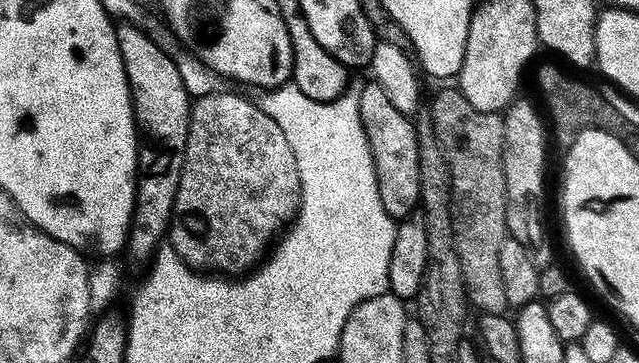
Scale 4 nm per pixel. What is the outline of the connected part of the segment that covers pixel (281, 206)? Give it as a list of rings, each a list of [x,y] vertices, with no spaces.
[[[233,89],[227,92],[213,92],[210,95],[204,93],[198,95],[198,99],[196,96],[189,108],[189,132],[187,133],[187,145],[185,146],[185,160],[179,177],[177,200],[173,206],[173,219],[169,223],[167,243],[188,267],[192,267],[198,273],[212,273],[217,277],[241,277],[254,270],[266,258],[271,244],[293,222],[297,209],[301,206],[299,165],[296,164],[295,155],[283,135],[283,130],[253,99],[244,99],[243,96],[236,95],[236,90]]]

